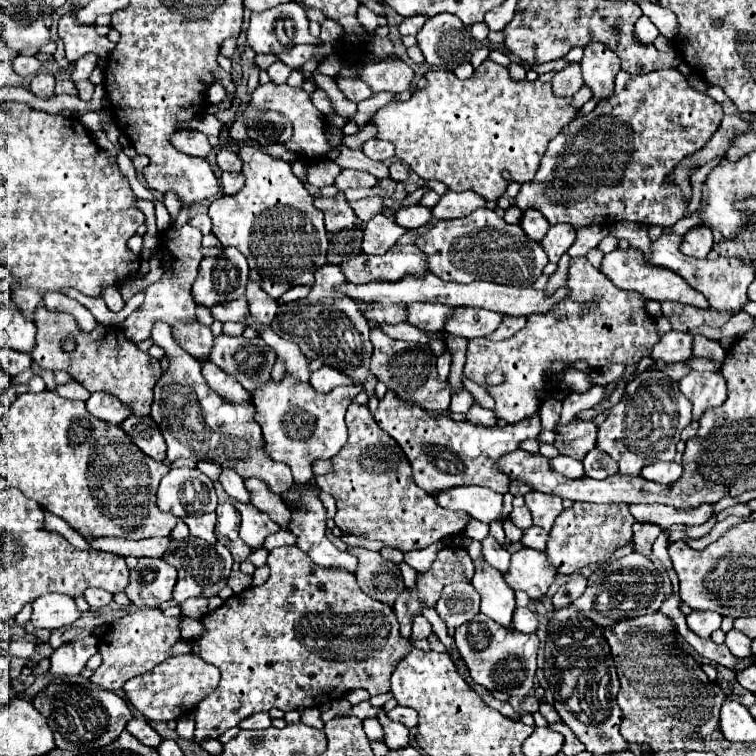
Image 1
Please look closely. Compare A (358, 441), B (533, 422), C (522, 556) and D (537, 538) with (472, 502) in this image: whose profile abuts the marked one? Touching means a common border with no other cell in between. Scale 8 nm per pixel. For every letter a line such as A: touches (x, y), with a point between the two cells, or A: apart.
A: touches (450, 509)
B: touches (470, 485)
C: apart
D: apart

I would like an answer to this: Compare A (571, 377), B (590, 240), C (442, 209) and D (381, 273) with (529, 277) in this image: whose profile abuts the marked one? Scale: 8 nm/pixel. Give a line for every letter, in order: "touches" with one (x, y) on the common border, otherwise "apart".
A: apart
B: apart
C: touches (458, 217)
D: touches (423, 253)

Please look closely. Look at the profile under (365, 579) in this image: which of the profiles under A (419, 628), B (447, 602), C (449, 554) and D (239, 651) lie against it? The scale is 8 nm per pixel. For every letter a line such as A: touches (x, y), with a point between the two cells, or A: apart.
A: apart
B: apart
C: touches (398, 596)
D: touches (368, 594)

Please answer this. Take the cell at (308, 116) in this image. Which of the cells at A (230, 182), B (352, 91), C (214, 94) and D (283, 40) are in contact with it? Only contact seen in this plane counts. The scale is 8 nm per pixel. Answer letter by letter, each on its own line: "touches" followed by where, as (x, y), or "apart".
A: apart
B: apart
C: apart
D: apart

